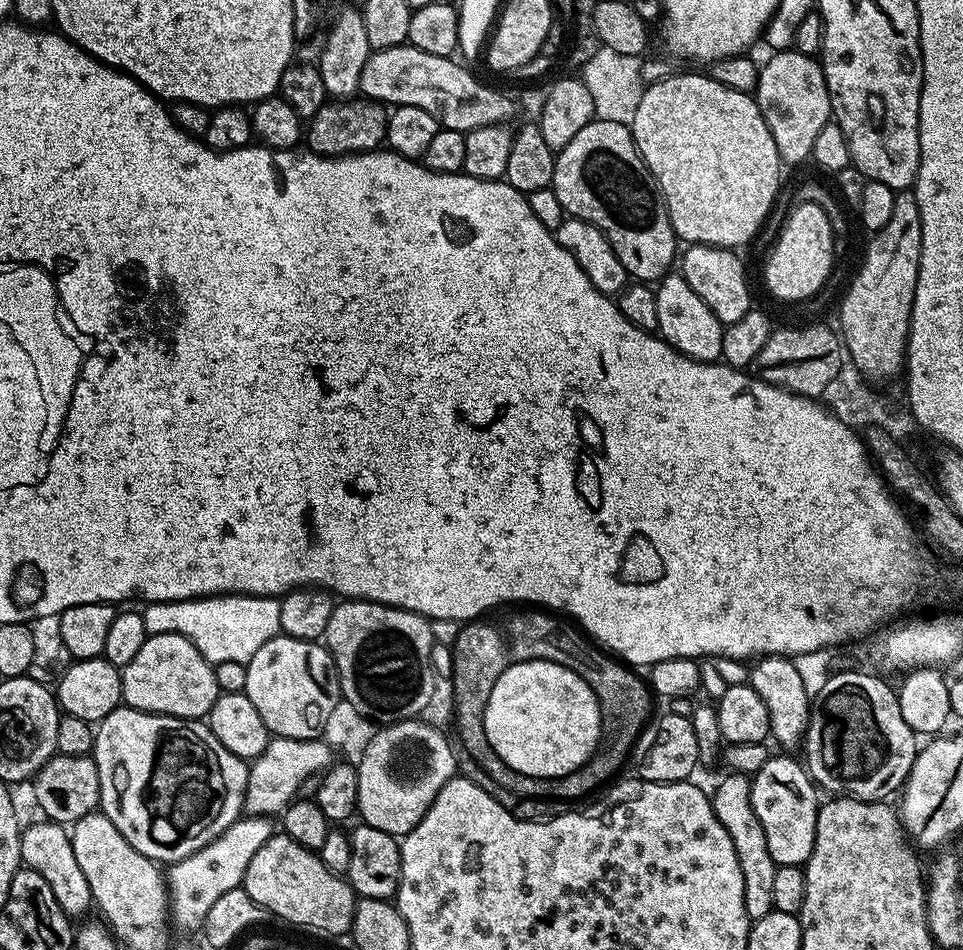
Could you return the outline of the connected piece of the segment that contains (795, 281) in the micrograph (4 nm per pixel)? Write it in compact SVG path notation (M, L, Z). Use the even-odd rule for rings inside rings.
M796 204L793 209L764 264L764 284L780 300L808 300L823 290L836 260L838 243L822 206Z

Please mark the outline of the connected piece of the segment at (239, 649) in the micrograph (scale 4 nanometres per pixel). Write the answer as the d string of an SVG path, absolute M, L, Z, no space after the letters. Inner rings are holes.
M201 596L198 600L175 600L169 604L148 604L143 609L144 625L149 636L154 634L182 634L206 658L208 663L215 666L222 662L242 662L247 664L266 642L275 636L281 635L280 631L280 600L270 596Z

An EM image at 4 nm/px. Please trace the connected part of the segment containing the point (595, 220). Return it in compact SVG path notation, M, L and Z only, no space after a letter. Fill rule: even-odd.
M594 118L555 157L551 187L565 213L602 229L629 277L656 282L669 275L668 267L671 264L673 267L678 256L678 237L672 229L660 186L636 149L631 127Z

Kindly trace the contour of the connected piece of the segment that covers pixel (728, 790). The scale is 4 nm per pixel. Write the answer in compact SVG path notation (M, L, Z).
M729 771L728 777L711 793L712 809L730 834L730 842L734 842L734 854L738 856L738 866L742 866L742 882L746 890L746 914L749 921L766 918L766 914L774 911L774 874L778 865L770 858L770 849L766 846L766 834L762 831L762 822L752 809L750 790L752 781L742 772Z

